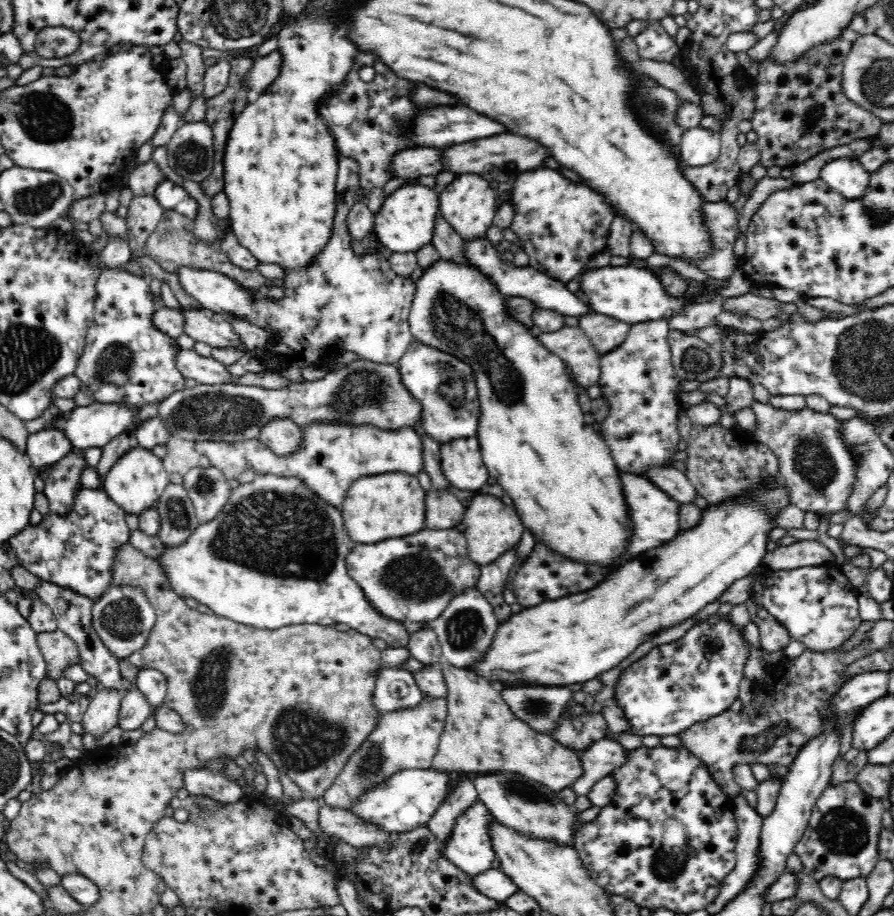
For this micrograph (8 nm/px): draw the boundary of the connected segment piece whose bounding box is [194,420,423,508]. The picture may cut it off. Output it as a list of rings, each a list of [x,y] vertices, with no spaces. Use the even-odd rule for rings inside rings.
[[[318,420],[304,424],[300,429],[302,429],[302,446],[298,446],[298,450],[286,456],[278,456],[257,438],[236,442],[200,439],[195,441],[194,449],[198,454],[206,456],[209,463],[219,468],[230,480],[244,474],[246,469],[252,469],[258,475],[298,478],[322,500],[338,508],[342,506],[342,500],[346,498],[350,484],[360,477],[388,472],[405,472],[416,476],[423,468],[420,435],[409,426],[386,430],[373,424]]]

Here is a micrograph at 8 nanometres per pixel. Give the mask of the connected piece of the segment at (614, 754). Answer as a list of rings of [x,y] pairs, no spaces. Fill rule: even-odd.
[[[615,739],[592,742],[576,753],[580,757],[580,778],[576,778],[570,788],[577,795],[588,794],[594,784],[626,762],[626,749]]]

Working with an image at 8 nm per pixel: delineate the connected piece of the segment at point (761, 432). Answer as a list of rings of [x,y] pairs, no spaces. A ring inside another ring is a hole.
[[[756,399],[752,400],[752,408],[756,428],[754,434],[756,438],[770,447],[779,462],[779,476],[791,492],[792,504],[798,506],[803,511],[811,510],[818,514],[826,512],[840,512],[846,510],[846,498],[850,492],[850,486],[854,484],[854,461],[840,437],[840,423],[838,419],[829,412],[816,412],[807,406],[797,410],[785,410],[774,407],[770,402],[762,403]]]

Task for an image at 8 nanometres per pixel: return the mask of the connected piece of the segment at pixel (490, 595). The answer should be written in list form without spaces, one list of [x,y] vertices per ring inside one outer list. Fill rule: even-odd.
[[[518,543],[506,552],[502,552],[494,562],[481,565],[481,573],[476,584],[481,596],[493,606],[499,626],[512,618],[511,606],[504,602],[503,592],[507,587],[506,580],[512,572],[512,566],[516,562]]]

